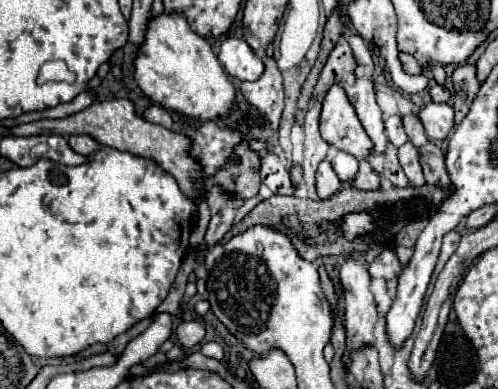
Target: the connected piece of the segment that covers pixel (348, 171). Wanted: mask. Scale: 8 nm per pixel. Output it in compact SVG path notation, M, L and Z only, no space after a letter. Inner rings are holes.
M337 151L333 161L333 171L337 173L339 181L341 181L341 187L351 187L351 181L355 179L357 175L357 169L359 169L359 163L355 157L351 157L349 153L343 153L343 151Z

